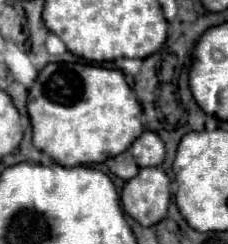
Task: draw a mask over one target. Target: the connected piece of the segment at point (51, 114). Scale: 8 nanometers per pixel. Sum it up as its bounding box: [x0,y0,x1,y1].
[27,64,143,166]

